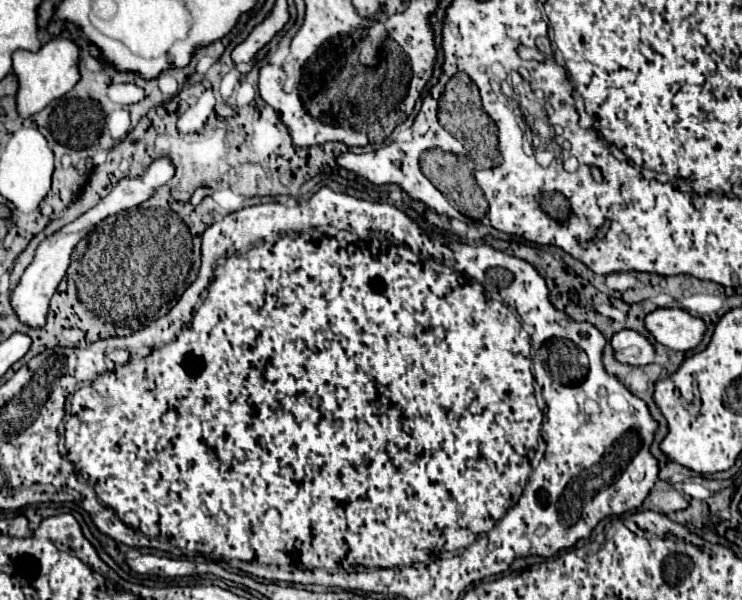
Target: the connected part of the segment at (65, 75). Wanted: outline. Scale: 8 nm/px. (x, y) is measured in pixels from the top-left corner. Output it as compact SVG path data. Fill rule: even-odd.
M56 37L48 41L36 53L16 51L12 59L14 59L14 73L18 75L18 81L20 81L20 89L16 95L20 117L32 117L34 113L42 111L48 103L52 103L54 99L60 99L70 89L74 89L74 85L80 79L80 49L74 41L64 37Z

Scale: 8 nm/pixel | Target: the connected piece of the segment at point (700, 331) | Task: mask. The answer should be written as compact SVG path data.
M656 309L644 323L654 339L672 351L696 349L706 333L706 323L684 309Z

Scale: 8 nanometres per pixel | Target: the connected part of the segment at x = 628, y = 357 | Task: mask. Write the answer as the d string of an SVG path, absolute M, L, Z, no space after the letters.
M624 329L616 333L610 345L614 347L614 355L620 363L648 365L654 361L654 345L644 335L632 329Z

